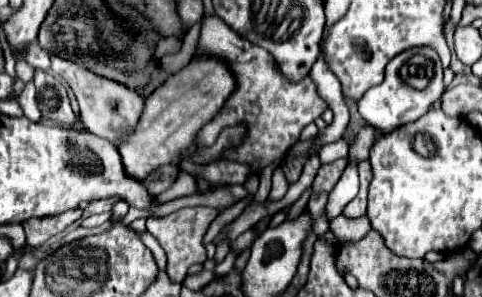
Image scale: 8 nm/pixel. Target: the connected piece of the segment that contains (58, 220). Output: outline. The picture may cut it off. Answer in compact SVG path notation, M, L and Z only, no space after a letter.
M70 210L58 216L50 218L30 218L22 226L26 230L26 244L32 248L40 248L46 244L52 236L64 232L72 222L76 222L82 216L82 210Z

